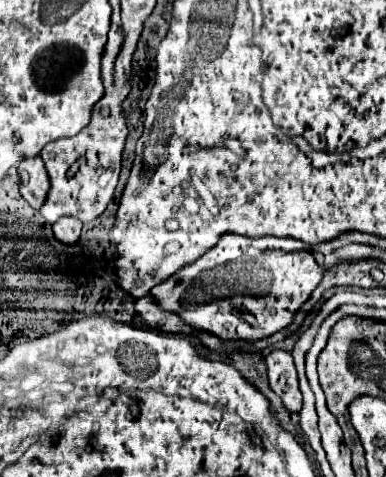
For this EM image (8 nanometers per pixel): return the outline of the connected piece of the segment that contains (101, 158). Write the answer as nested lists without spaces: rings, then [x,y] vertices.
[[[113,66],[103,72],[103,86],[105,94],[97,106],[93,106],[93,118],[89,126],[73,136],[63,138],[57,142],[49,142],[45,150],[41,150],[41,158],[45,162],[45,170],[51,180],[49,198],[45,198],[41,206],[41,216],[47,220],[47,224],[55,224],[59,216],[75,216],[83,224],[95,220],[111,202],[119,170],[121,170],[121,152],[127,136],[125,118],[121,112],[121,102],[129,94],[129,86],[123,90],[117,90],[113,84]]]

